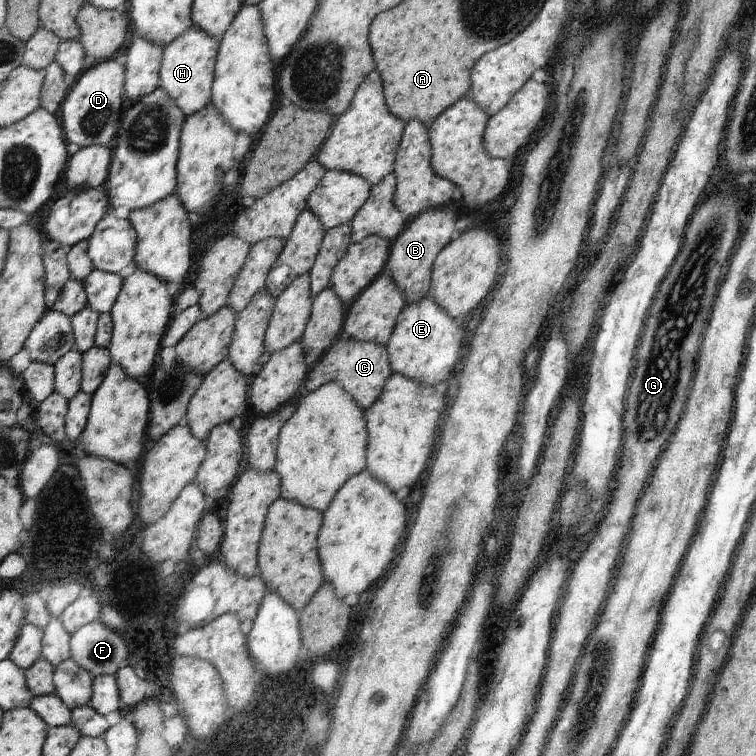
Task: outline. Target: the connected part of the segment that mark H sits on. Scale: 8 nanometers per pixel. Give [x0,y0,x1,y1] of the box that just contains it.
[160,24,220,117]

